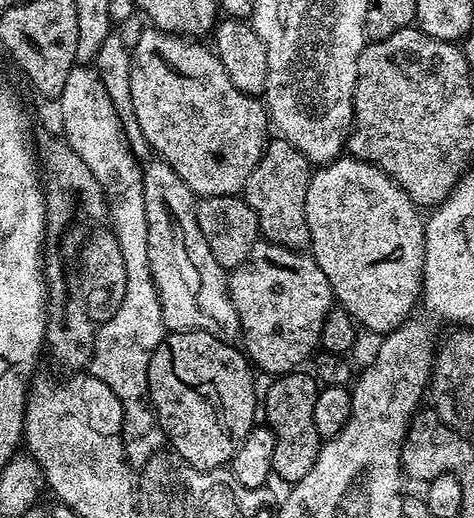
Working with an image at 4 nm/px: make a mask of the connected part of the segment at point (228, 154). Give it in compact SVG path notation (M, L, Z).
M150 30L136 37L135 45L133 43L130 48L129 65L133 111L145 141L150 150L168 163L196 196L239 195L269 142L269 116L264 104L254 95L241 93L241 89L229 81L225 65L221 65L210 46L202 47L199 44L202 42L178 33Z

